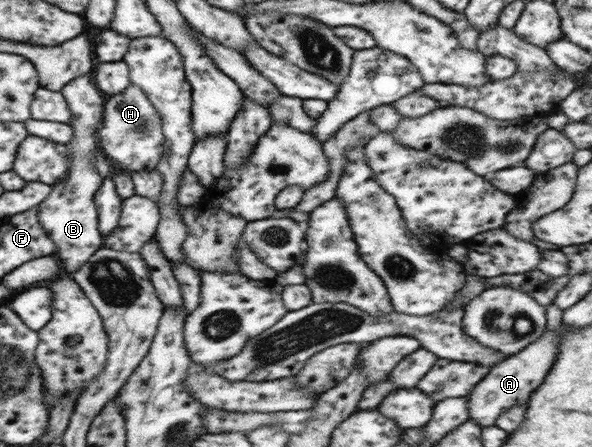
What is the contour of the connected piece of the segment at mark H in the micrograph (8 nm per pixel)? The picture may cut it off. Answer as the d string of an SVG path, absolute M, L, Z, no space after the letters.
M135 84L106 100L95 138L97 147L106 158L116 160L122 169L134 172L157 170L166 150L162 119L144 91Z

